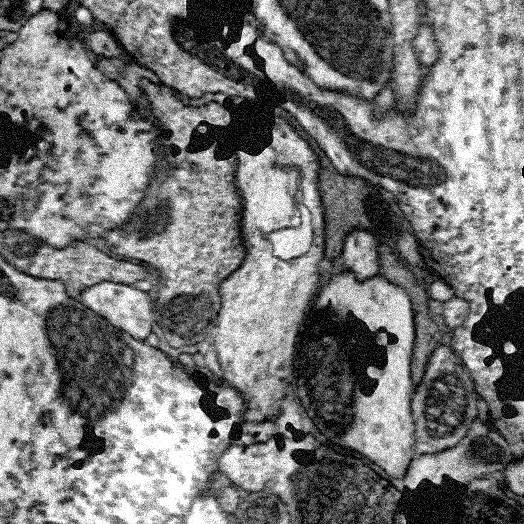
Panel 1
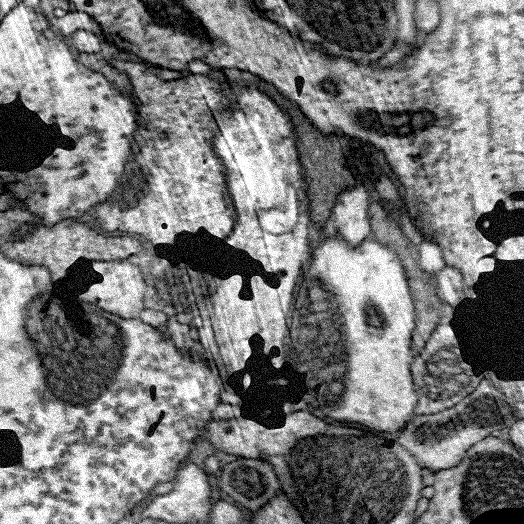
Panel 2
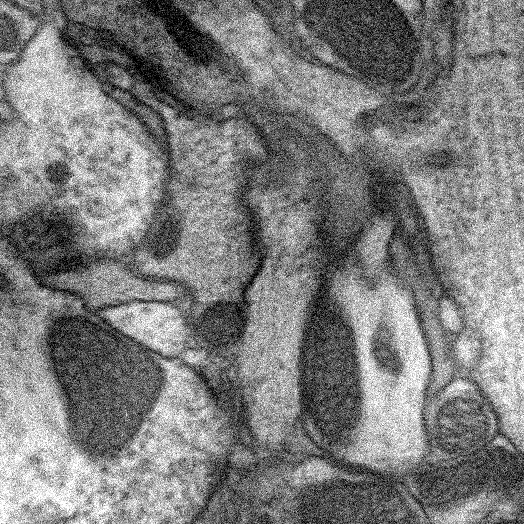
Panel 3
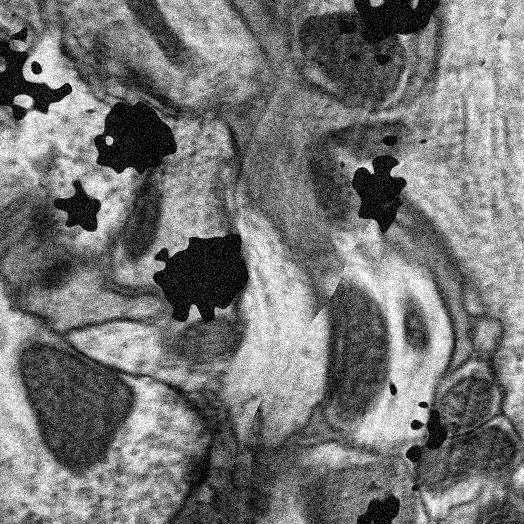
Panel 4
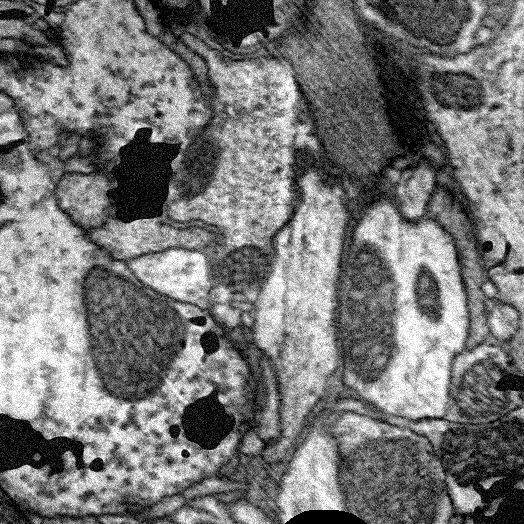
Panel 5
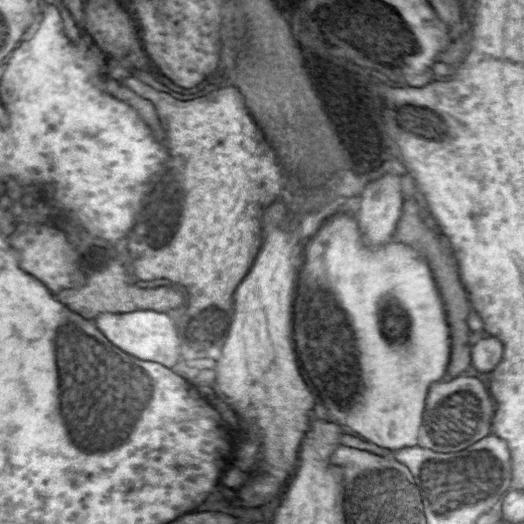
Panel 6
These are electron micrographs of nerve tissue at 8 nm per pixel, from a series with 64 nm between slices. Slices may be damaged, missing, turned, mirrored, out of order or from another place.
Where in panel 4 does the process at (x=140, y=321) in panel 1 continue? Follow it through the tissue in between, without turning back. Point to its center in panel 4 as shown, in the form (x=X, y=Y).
(x=129, y=347)

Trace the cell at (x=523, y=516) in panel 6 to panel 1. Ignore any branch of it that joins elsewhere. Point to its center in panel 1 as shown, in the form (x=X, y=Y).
(x=523, y=477)

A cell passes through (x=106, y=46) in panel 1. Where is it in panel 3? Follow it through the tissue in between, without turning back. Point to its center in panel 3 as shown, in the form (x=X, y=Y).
(x=118, y=77)

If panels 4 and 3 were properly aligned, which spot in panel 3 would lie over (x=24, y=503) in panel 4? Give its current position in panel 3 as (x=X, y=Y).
(x=51, y=500)

